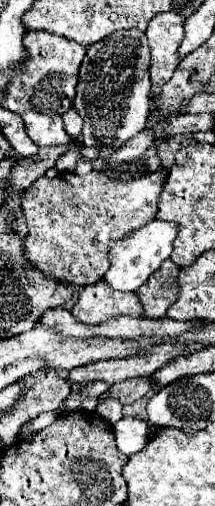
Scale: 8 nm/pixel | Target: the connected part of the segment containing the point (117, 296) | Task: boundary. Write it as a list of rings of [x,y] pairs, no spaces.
[[[100,279],[94,285],[82,287],[70,311],[72,315],[76,315],[76,319],[88,325],[104,323],[104,319],[118,317],[118,315],[144,317],[144,309],[140,307],[136,293],[116,291],[104,279]]]

